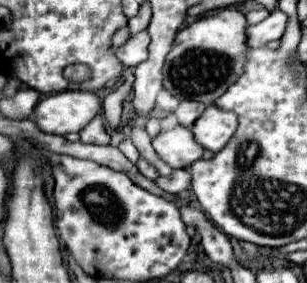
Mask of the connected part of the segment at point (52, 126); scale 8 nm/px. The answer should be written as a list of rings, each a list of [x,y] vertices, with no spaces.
[[[63,91],[43,97],[33,111],[33,121],[43,133],[67,135],[79,133],[95,113],[101,113],[101,101],[95,93]]]

